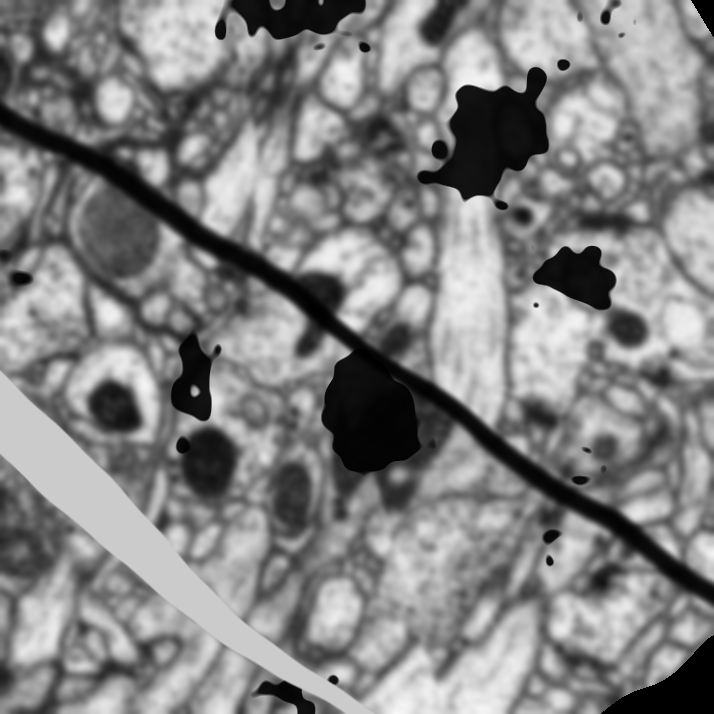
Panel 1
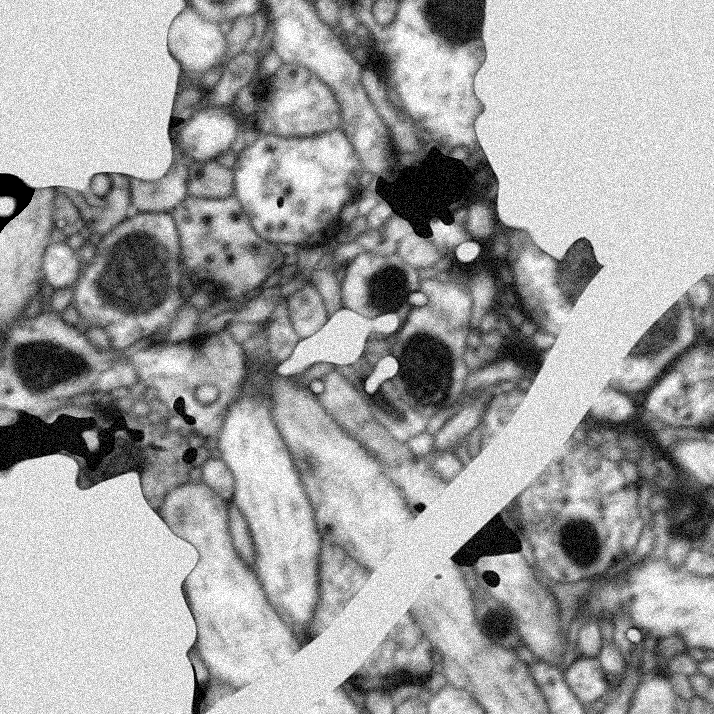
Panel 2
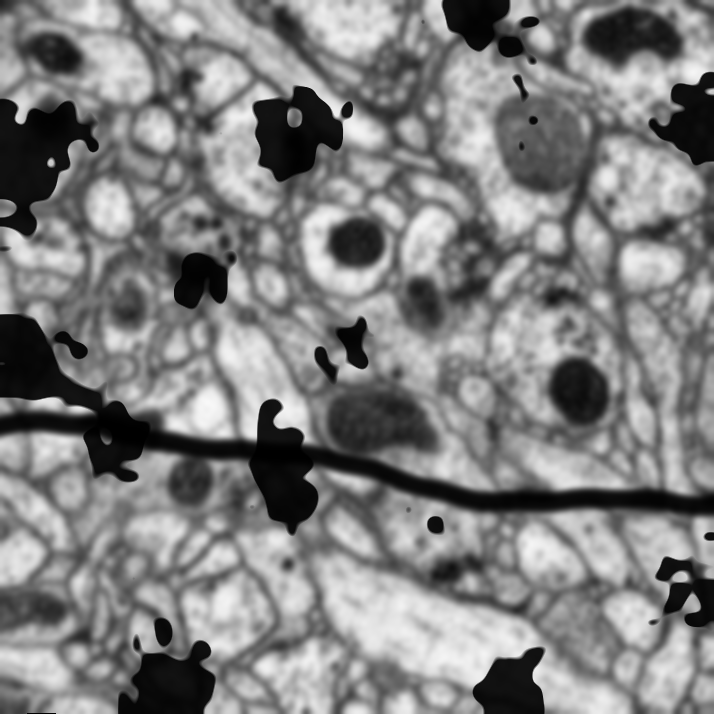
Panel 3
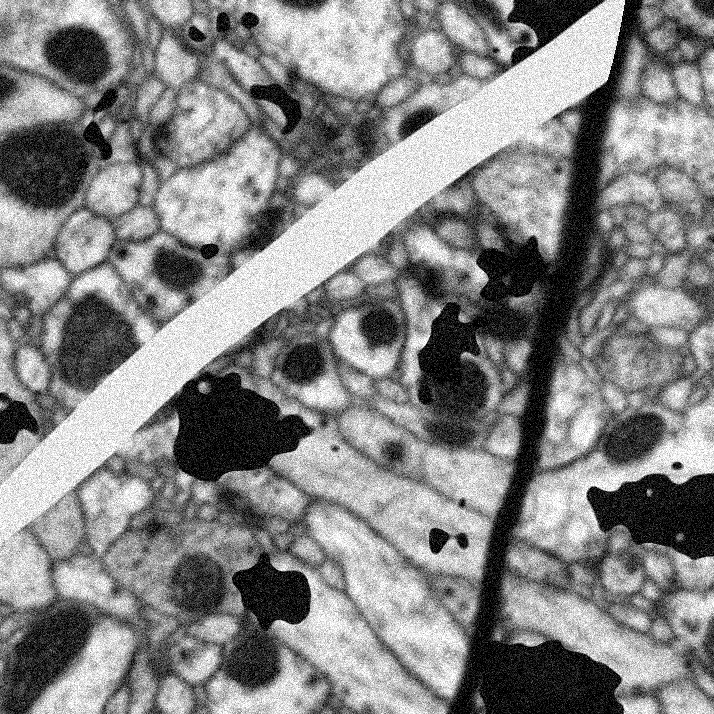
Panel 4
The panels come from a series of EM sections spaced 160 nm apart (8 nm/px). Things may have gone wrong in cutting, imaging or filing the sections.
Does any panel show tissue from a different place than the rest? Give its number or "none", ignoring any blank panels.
none

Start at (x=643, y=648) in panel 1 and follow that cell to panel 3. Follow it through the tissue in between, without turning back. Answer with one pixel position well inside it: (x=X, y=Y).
(x=239, y=681)

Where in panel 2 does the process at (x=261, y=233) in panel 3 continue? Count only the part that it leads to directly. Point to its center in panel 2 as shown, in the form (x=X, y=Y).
(x=322, y=279)

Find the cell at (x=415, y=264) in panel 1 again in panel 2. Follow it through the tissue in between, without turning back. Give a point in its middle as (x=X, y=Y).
(x=306, y=312)

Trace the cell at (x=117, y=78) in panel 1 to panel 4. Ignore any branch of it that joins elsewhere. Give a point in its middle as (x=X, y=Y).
(x=431, y=52)

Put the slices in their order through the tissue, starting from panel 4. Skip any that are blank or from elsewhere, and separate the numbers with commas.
4, 2, 3, 1

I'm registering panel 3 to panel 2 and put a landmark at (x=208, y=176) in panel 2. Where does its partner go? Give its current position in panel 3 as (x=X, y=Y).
(x=156, y=181)

